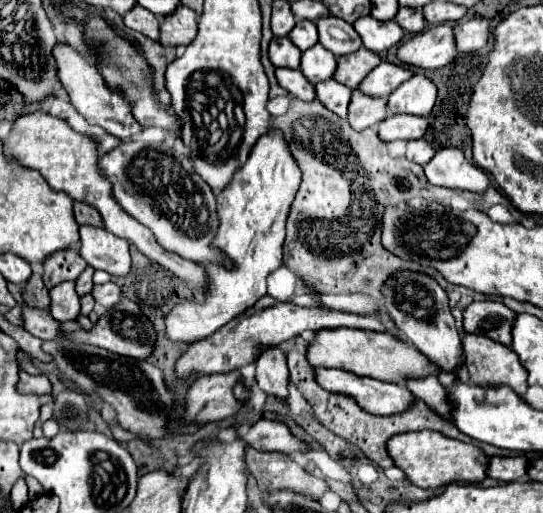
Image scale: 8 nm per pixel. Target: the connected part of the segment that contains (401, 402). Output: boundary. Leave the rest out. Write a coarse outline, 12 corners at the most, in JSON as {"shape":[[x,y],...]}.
{"shape":[[319,368],[329,392],[355,398],[377,416],[397,414],[413,402],[407,386]]}

